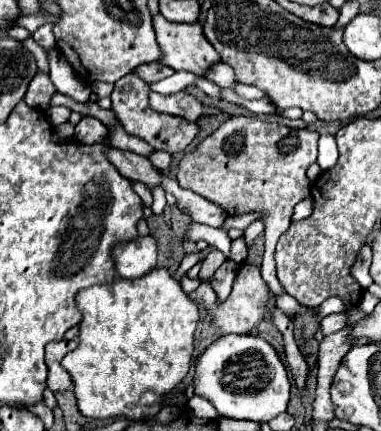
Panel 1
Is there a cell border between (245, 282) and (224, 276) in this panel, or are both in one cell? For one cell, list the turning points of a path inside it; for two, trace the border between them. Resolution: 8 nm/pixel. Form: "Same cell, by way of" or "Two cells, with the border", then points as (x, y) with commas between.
Two cells, with the border (209, 281), (218, 297), (218, 301), (220, 303), (224, 302), (231, 295), (235, 278), (238, 275), (239, 265)

